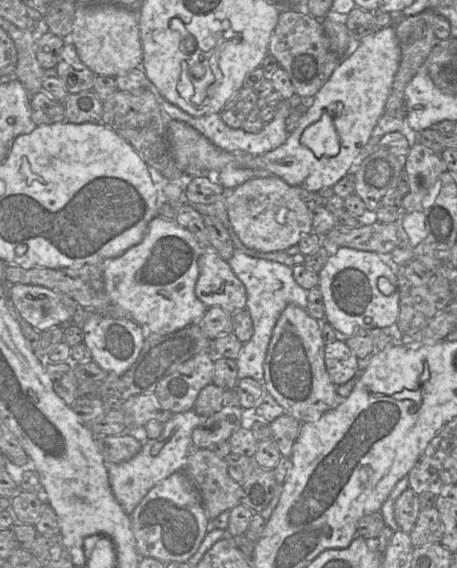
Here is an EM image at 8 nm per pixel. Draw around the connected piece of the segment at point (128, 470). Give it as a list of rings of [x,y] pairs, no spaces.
[[[193,410],[174,413],[171,419],[163,424],[161,435],[156,439],[149,439],[133,458],[118,464],[106,463],[113,495],[127,515],[134,511],[151,488],[174,472],[184,469],[192,432],[202,423],[202,418]]]

